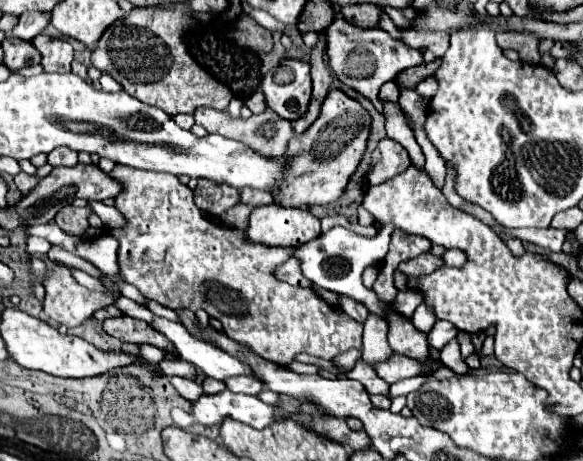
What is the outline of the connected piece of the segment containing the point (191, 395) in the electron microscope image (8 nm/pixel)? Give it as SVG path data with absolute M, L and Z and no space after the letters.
M172 376L170 378L170 382L172 382L172 386L186 398L186 400L194 400L194 398L198 398L200 394L202 394L202 388L200 388L200 384L196 384L194 380L190 380L190 378L180 378L180 376Z

